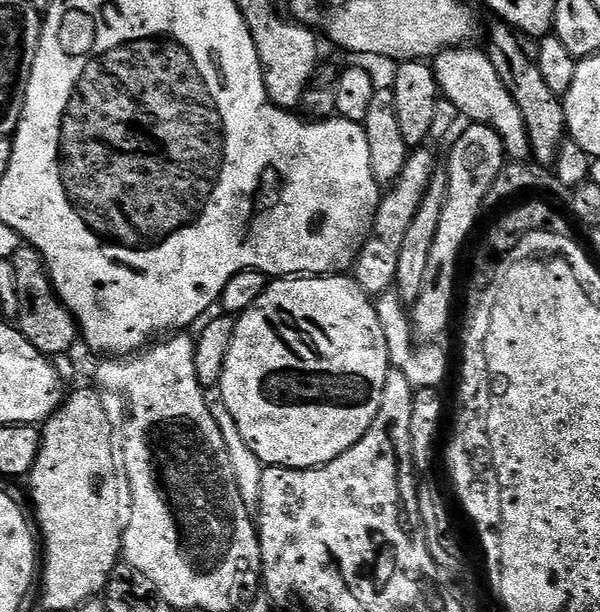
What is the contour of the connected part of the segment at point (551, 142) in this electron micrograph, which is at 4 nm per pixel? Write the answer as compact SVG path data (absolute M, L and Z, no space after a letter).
M496 22L488 32L486 51L490 62L494 62L494 70L498 70L498 78L502 78L514 102L518 102L518 110L522 110L522 122L526 122L526 134L532 147L531 159L537 160L537 165L552 166L555 165L558 150L566 139L564 105L561 97L556 96L554 90L550 90L550 86L546 86L535 59L529 53L528 56L524 53L519 39L521 40L521 37L509 25Z

